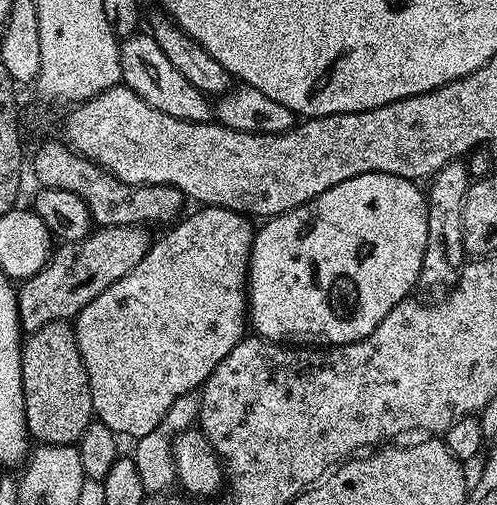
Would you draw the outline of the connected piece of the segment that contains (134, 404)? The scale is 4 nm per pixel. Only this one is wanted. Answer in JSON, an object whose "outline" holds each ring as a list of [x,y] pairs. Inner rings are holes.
{"outline":[[[200,206],[195,210],[197,212],[193,216],[185,215],[179,223],[169,227],[165,231],[169,232],[161,240],[159,237],[153,243],[152,249],[146,254],[146,258],[142,258],[142,262],[138,262],[138,266],[134,266],[134,270],[130,270],[130,274],[126,274],[126,278],[118,278],[118,282],[114,282],[114,286],[102,290],[102,294],[98,294],[98,298],[94,298],[94,302],[90,302],[90,306],[83,308],[79,316],[75,317],[76,341],[78,342],[78,350],[84,359],[86,374],[90,382],[90,398],[92,399],[95,419],[99,423],[110,426],[110,430],[116,433],[117,437],[132,436],[131,438],[139,438],[150,434],[165,418],[170,406],[178,398],[195,393],[197,389],[204,385],[210,378],[210,374],[214,374],[218,362],[222,362],[222,358],[226,358],[226,354],[230,354],[230,350],[234,350],[234,346],[238,346],[238,342],[243,340],[246,335],[248,263],[252,253],[253,221],[249,217],[243,216],[241,212],[226,210],[225,208]]]}

